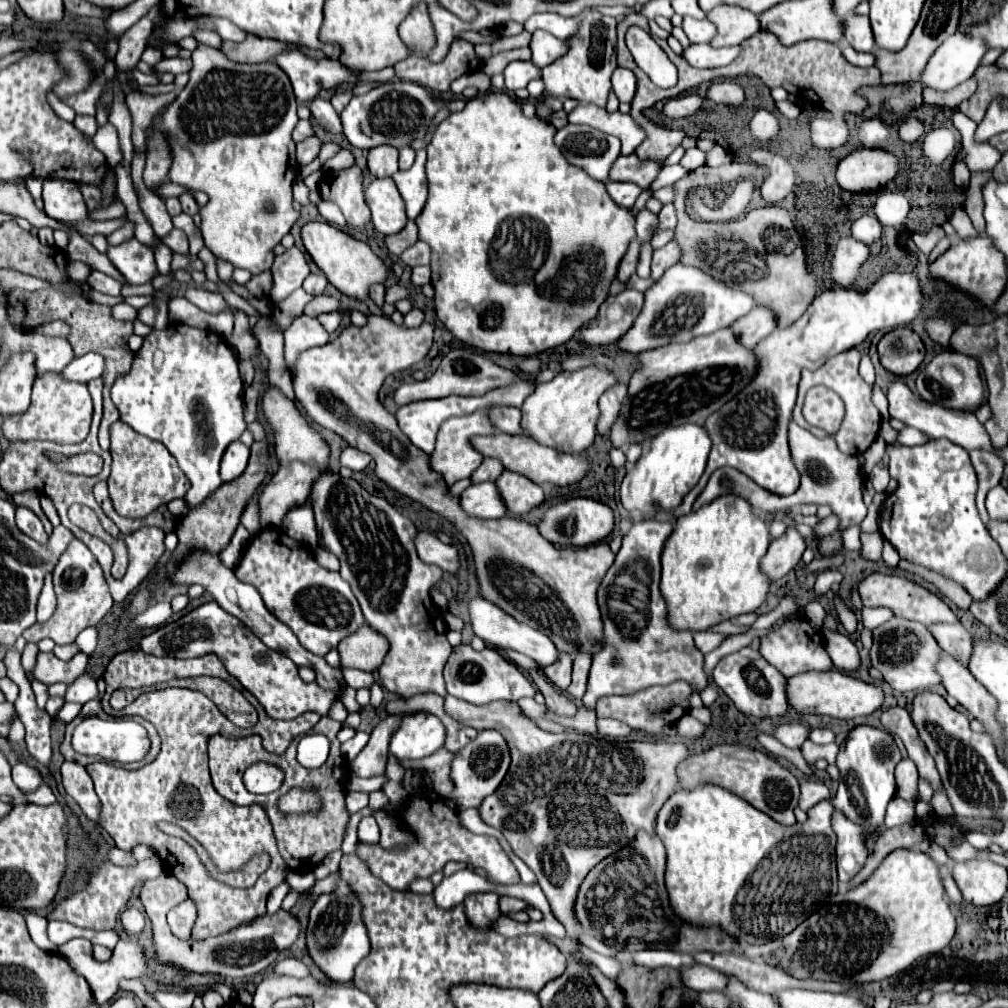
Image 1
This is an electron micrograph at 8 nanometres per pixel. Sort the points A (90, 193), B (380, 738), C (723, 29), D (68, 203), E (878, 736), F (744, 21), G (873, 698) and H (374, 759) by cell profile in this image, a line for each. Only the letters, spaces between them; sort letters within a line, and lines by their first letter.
A
B H
C F
D
E
G

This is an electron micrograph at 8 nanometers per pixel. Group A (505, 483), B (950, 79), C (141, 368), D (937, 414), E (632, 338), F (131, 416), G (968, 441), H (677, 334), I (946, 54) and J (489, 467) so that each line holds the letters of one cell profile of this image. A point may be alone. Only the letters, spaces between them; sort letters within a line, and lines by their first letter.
A
B I
C F
D G
E H
J

